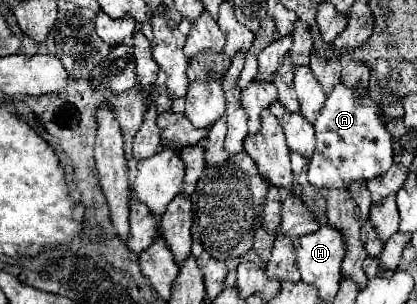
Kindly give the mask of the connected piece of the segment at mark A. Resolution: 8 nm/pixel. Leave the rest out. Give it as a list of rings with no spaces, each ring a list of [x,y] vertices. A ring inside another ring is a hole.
[[[335,85],[325,99],[313,127],[317,147],[309,161],[307,179],[319,191],[333,187],[349,187],[353,181],[367,181],[379,177],[393,165],[391,133],[385,127],[379,107],[373,107],[373,99],[367,93],[359,93],[357,85]]]

